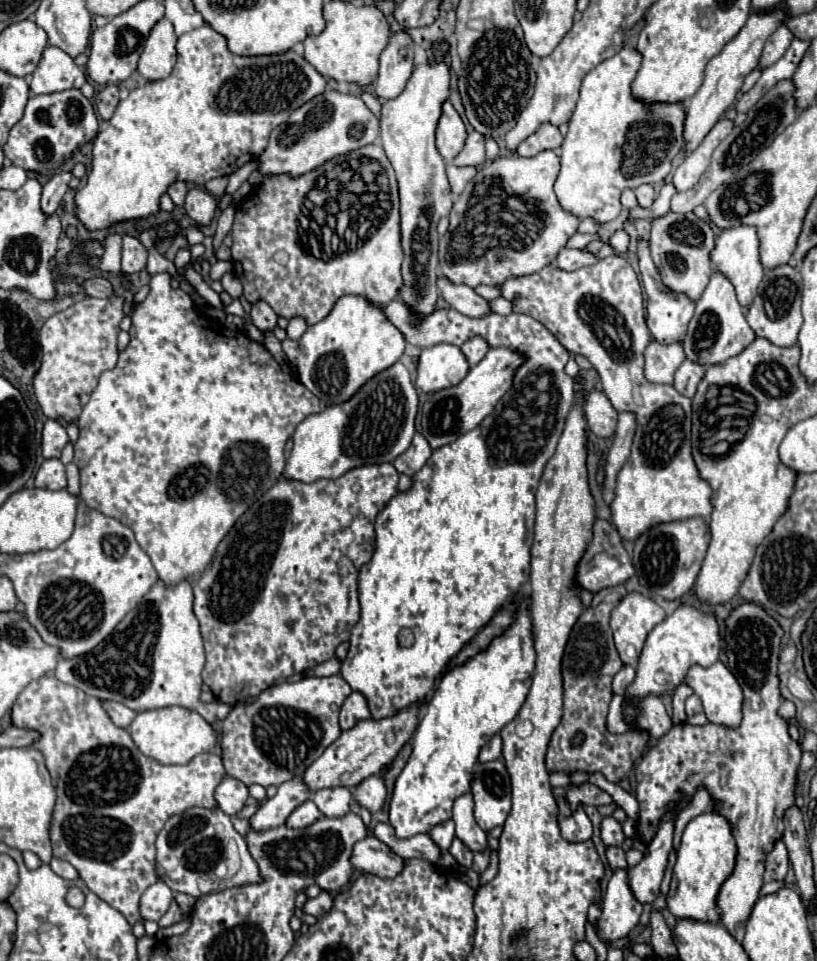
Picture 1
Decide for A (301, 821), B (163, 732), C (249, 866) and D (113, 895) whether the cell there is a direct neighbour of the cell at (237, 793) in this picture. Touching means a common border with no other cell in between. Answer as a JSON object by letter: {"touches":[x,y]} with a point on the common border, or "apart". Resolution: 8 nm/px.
{"A":"apart","B":"apart","C":{"touches":[224,811]},"D":{"touches":[214,790]}}

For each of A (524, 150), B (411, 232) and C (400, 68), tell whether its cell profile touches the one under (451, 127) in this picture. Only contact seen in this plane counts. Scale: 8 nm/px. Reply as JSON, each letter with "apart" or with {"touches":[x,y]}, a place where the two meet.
{"A":"apart","B":{"touches":[435,131]},"C":"apart"}

